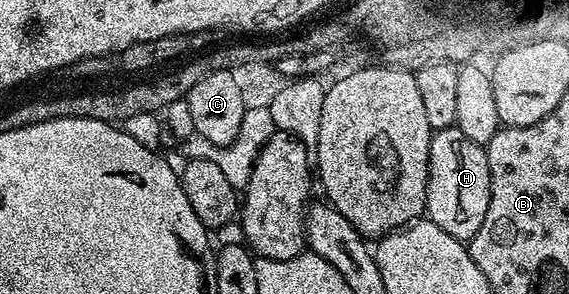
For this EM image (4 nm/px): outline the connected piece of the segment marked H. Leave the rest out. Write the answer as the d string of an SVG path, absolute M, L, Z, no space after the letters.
M454 127L434 130L429 147L426 220L437 223L437 227L453 235L453 239L469 243L473 235L481 231L481 223L485 223L485 211L489 211L490 198L486 148L473 143L473 139L468 139Z

